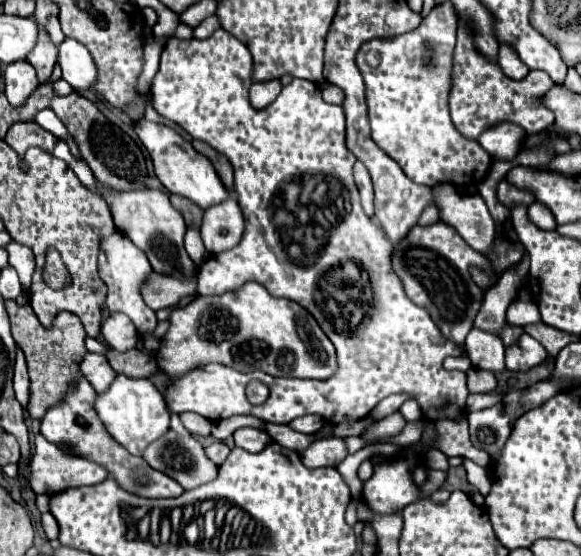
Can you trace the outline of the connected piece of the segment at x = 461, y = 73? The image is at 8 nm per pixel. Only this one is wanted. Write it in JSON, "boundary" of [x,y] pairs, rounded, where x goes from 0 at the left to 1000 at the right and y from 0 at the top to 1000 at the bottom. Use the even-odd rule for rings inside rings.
{"boundary":[[[790,50],[787,83],[780,97],[780,133],[776,133],[776,165],[773,165],[773,198],[783,230],[804,248],[824,248],[824,241],[862,219],[886,219],[904,230],[907,241],[948,230],[952,201],[931,183],[938,165],[952,155],[948,140],[938,129],[914,126],[904,144],[873,140],[855,115],[838,112],[818,86],[814,65],[804,50]]]}

